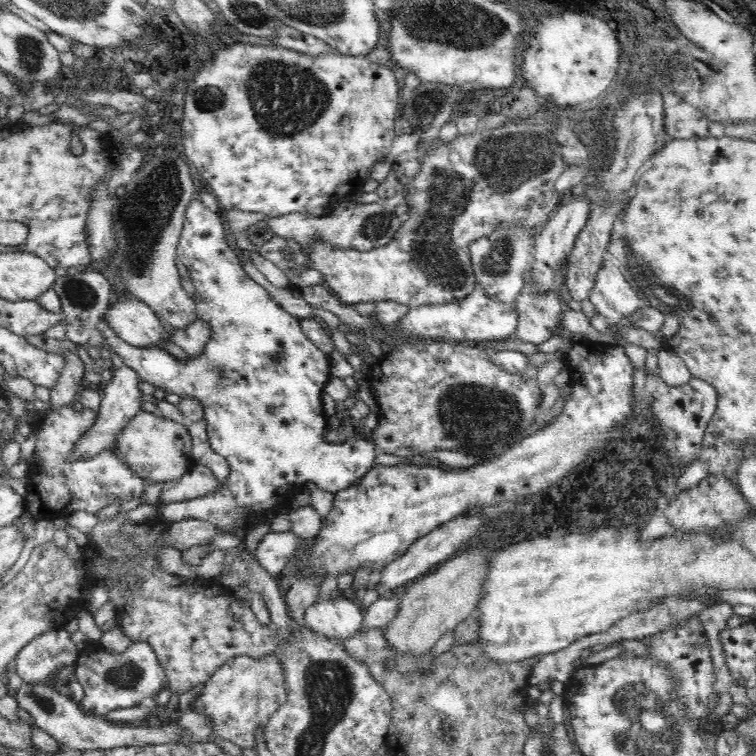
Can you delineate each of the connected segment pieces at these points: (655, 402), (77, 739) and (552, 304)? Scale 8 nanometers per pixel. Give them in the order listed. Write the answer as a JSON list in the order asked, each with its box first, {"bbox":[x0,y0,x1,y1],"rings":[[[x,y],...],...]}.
[{"bbox":[643,370,717,470],"rings":[[[646,370],[646,380],[643,402],[645,402],[647,410],[649,410],[649,414],[652,414],[656,418],[660,430],[663,430],[661,433],[663,436],[662,448],[664,448],[664,456],[669,458],[672,463],[675,462],[676,467],[682,466],[682,470],[686,470],[684,466],[692,464],[694,460],[699,458],[699,453],[702,450],[704,432],[717,409],[717,390],[711,384],[708,384],[708,382],[700,378],[690,378],[682,386],[670,386],[659,375],[654,376],[648,370]]]},{"bbox":[13,683,181,750],"rings":[[[23,683],[13,692],[19,708],[27,710],[34,718],[34,726],[45,730],[55,738],[63,750],[108,750],[116,746],[151,746],[155,744],[176,743],[181,737],[179,724],[166,725],[165,727],[135,727],[112,725],[111,721],[103,717],[88,715],[74,701],[68,693],[59,692],[51,684]]]},{"bbox":[514,267,562,344],"rings":[[[530,267],[524,272],[524,289],[514,306],[519,313],[516,333],[522,341],[542,344],[561,334],[562,310],[556,291],[539,292],[533,288]]]}]

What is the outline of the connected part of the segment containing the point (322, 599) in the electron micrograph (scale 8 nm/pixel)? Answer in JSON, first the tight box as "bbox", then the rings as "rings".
{"bbox":[304,594,363,642],"rings":[[[321,594],[306,608],[304,625],[339,642],[357,634],[363,626],[363,615],[355,598]]]}

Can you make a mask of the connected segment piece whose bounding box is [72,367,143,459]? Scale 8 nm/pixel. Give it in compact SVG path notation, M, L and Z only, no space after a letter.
M113 369L111 381L104 385L104 395L101 398L101 407L98 410L97 421L89 428L84 436L73 446L73 459L88 459L102 450L111 450L122 432L122 428L130 422L134 415L141 410L142 393L139 389L140 378L134 369Z

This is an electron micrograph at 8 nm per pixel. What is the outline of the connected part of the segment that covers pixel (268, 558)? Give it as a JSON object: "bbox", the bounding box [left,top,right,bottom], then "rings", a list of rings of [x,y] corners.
{"bbox":[255,530,302,576],"rings":[[[270,530],[262,538],[256,548],[255,558],[267,573],[277,576],[284,572],[289,565],[290,559],[296,554],[302,539],[290,532],[274,532]]]}

